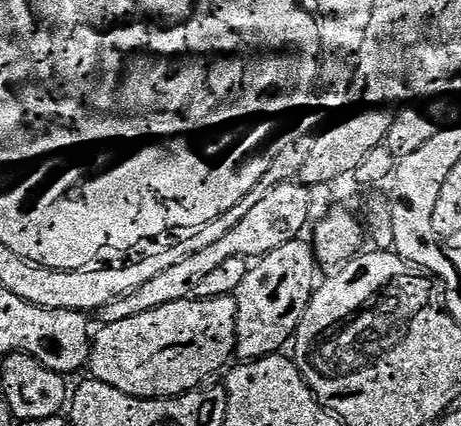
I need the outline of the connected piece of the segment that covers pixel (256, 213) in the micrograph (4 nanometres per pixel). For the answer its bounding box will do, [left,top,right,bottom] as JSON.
[96,181,312,324]

